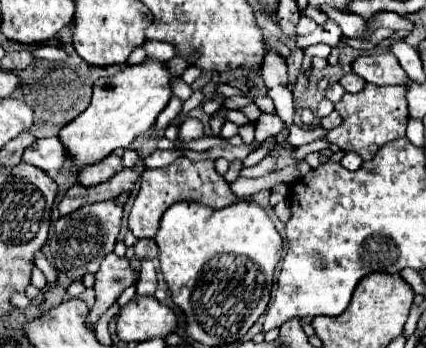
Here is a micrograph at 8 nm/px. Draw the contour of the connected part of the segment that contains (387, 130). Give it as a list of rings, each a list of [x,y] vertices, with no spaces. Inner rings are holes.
[[[366,83],[364,89],[358,93],[346,93],[336,103],[336,111],[340,113],[342,123],[340,127],[328,131],[326,139],[332,145],[338,145],[342,151],[352,151],[360,155],[364,161],[370,161],[382,145],[406,135],[406,113],[408,113],[406,85],[380,87]]]

